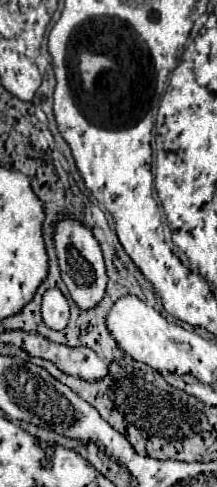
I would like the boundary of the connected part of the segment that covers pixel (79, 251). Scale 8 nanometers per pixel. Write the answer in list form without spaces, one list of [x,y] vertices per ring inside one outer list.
[[[65,216],[63,220],[57,220],[53,224],[53,244],[55,244],[55,250],[57,250],[61,278],[67,284],[69,294],[77,302],[77,306],[83,308],[83,310],[89,310],[95,304],[99,304],[103,294],[105,294],[107,274],[105,274],[103,254],[101,254],[101,248],[97,244],[97,240],[93,238],[93,232],[85,224],[81,224],[79,220],[75,220],[71,216]]]

